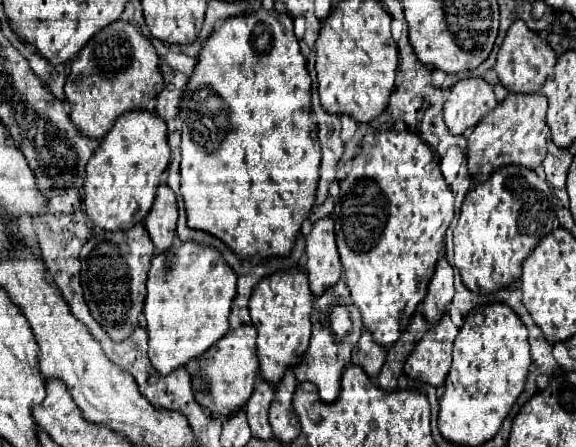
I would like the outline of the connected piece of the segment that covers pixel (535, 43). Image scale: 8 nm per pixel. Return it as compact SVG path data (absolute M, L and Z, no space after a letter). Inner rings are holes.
M514 22L498 50L498 60L496 60L494 70L500 82L504 84L504 88L508 88L510 92L540 92L554 64L556 64L556 54L548 46L548 42L542 40L538 32L530 30L524 22Z

